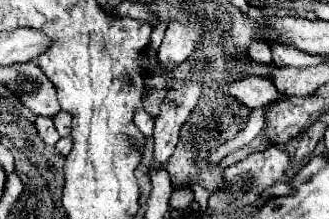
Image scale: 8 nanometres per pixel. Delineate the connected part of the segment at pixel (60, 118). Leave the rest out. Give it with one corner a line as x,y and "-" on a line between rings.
59,111
59,113
53,117
55,127
57,127
57,131
59,131
61,137
65,137
65,135
71,133
71,119
73,119
73,117
71,117
69,113
65,113
65,111

